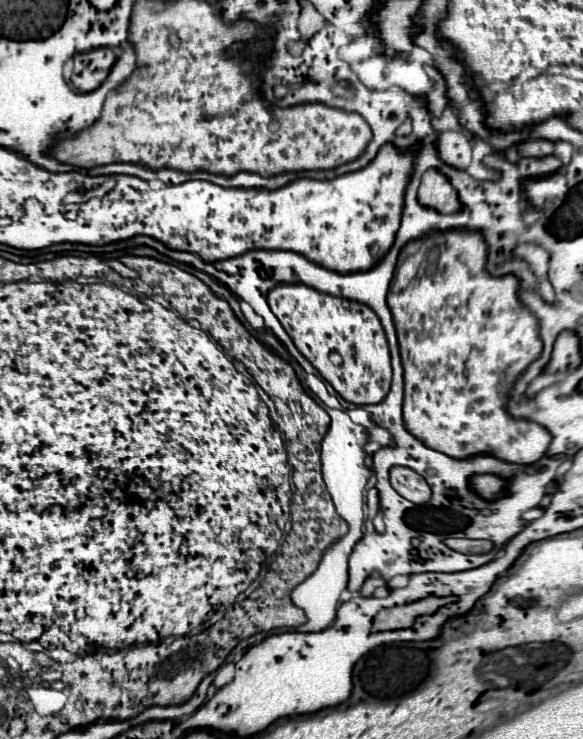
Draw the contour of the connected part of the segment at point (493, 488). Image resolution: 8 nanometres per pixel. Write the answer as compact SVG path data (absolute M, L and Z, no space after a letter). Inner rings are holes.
M475 475L473 487L481 491L483 499L493 499L493 495L501 495L501 487L505 487L505 481L497 475Z

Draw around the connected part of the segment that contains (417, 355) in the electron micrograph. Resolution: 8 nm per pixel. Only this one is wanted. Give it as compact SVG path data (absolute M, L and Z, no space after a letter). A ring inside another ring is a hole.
M447 231L445 235L447 241L445 247L441 247L437 275L427 275L427 261L423 261L409 287L401 293L393 293L393 323L401 343L405 369L403 419L417 439L423 439L423 443L437 451L445 451L445 455L463 459L465 455L489 451L499 459L531 465L545 455L551 435L533 421L509 419L505 403L515 375L521 375L521 371L541 353L537 319L519 303L515 293L517 279L513 275L487 275L487 245L479 233Z

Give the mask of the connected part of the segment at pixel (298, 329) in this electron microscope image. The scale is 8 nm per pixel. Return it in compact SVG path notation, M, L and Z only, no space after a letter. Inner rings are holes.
M277 285L269 295L269 307L277 315L285 331L289 325L289 335L303 357L309 359L309 363L321 373L325 381L333 385L333 389L343 399L349 401L351 397L355 405L371 405L385 399L391 387L391 359L383 327L373 309L357 301L319 293L305 285ZM365 385L371 385L371 389ZM357 387L361 389L361 399L357 399Z

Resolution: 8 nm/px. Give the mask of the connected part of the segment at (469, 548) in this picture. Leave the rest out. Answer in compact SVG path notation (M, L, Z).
M449 537L443 543L459 553L489 553L493 547L489 541L483 541L483 539L451 539Z

